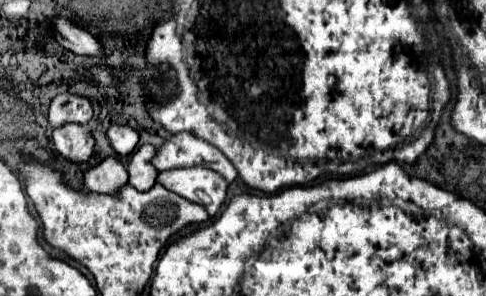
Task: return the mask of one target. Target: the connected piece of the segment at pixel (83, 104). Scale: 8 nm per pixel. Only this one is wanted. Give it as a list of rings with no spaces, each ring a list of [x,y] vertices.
[[[61,93],[53,97],[49,107],[49,123],[59,127],[63,123],[81,123],[85,125],[93,117],[93,105],[87,97],[75,93]]]

